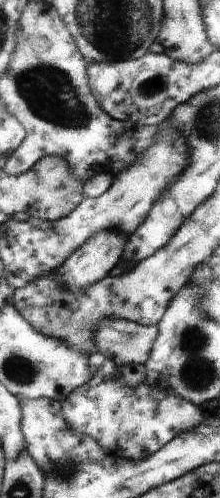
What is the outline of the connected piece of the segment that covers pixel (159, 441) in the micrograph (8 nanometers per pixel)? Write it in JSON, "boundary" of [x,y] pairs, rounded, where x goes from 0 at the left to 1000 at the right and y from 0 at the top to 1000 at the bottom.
{"boundary":[[[459,767],[441,775],[373,775],[323,787],[282,813],[286,839],[332,867],[414,876],[491,912],[586,922],[673,918],[723,900],[768,892],[827,867],[900,855],[923,843],[923,825],[814,795],[695,791],[668,771],[605,779],[532,775],[523,767]]]}

